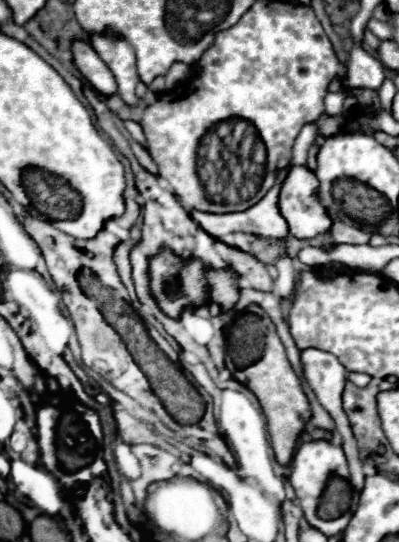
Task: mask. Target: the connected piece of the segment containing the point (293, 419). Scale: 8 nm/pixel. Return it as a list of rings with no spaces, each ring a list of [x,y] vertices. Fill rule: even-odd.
[[[250,305],[248,311],[256,313],[264,321],[264,353],[256,363],[252,363],[252,365],[248,365],[244,369],[238,369],[232,359],[230,359],[228,367],[230,367],[232,375],[234,375],[234,379],[244,383],[258,397],[258,401],[262,405],[262,411],[266,415],[266,421],[268,421],[270,441],[272,441],[276,459],[278,459],[278,463],[288,465],[292,455],[294,455],[296,439],[298,439],[300,431],[304,429],[304,425],[308,423],[308,419],[310,419],[310,403],[308,403],[308,399],[306,399],[306,395],[302,391],[298,375],[290,367],[284,345],[282,345],[282,341],[280,341],[280,337],[276,333],[276,327],[268,319],[268,315],[258,305]]]

